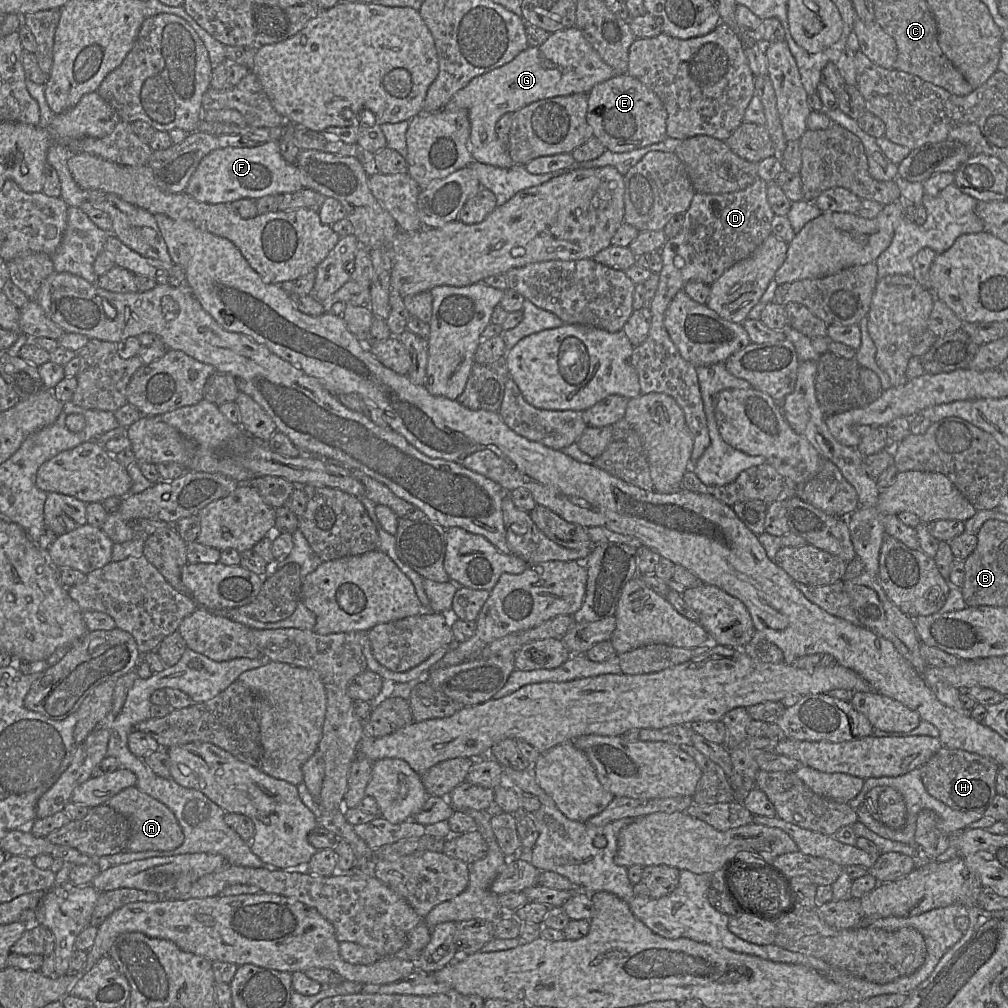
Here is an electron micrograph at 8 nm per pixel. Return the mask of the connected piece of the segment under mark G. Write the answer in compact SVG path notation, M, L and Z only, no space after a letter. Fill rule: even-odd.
M572 27L550 33L543 44L529 46L510 62L473 78L453 95L445 108L467 111L471 126L469 145L473 161L509 168L515 163L508 153L507 144L495 132L495 124L502 115L516 112L532 102L546 98L575 93L588 94L596 84L616 75L614 69L601 59L581 31Z

